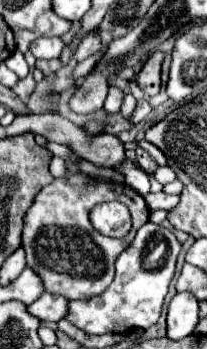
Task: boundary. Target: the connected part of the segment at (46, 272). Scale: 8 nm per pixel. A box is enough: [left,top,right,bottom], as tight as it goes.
[23,147,149,299]

